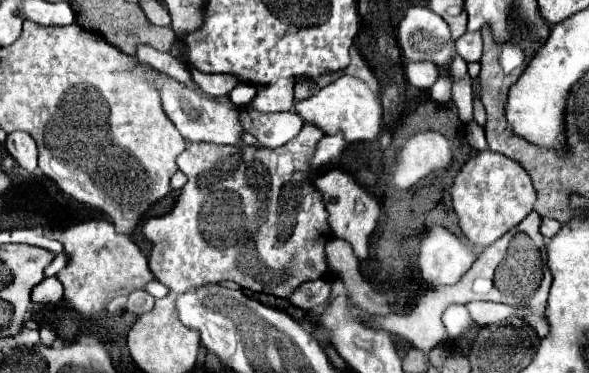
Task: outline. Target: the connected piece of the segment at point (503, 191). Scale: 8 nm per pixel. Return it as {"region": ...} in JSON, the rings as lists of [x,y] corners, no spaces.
{"region":[[[483,150],[471,158],[457,174],[451,188],[451,200],[463,234],[471,240],[473,246],[483,250],[513,226],[517,226],[533,210],[535,188],[521,164],[505,158],[503,154]]]}

